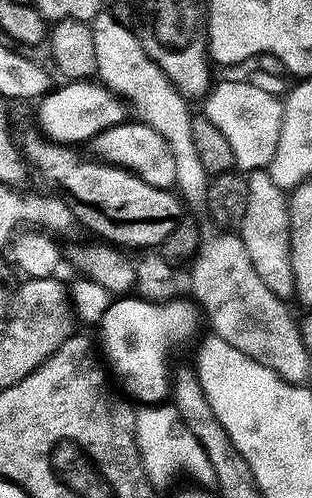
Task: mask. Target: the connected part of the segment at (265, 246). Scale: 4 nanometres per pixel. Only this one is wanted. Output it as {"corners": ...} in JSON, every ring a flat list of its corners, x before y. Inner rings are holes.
{"corners":[[267,170,254,171,247,176,248,200,246,217,242,217,238,228,241,241,258,269,258,277,266,281,266,289,279,299,291,300,296,293,294,265,290,265,290,213,288,212,288,195,285,188,274,185]]}

